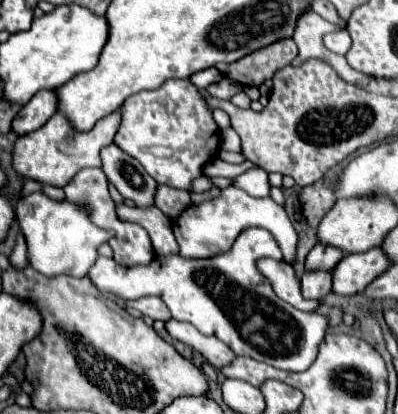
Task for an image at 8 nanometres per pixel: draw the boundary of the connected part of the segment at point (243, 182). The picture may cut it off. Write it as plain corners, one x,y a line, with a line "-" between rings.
250,169
232,181
234,187
244,189
252,197
266,197
270,191
268,173
264,169

